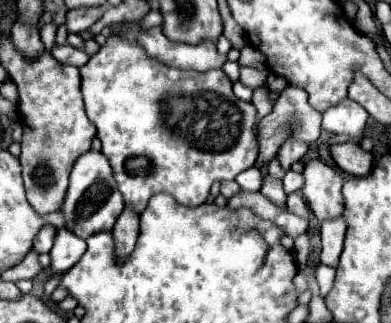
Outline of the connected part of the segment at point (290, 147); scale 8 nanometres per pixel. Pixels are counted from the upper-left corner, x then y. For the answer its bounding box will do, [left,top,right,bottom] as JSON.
[278,139,308,171]

